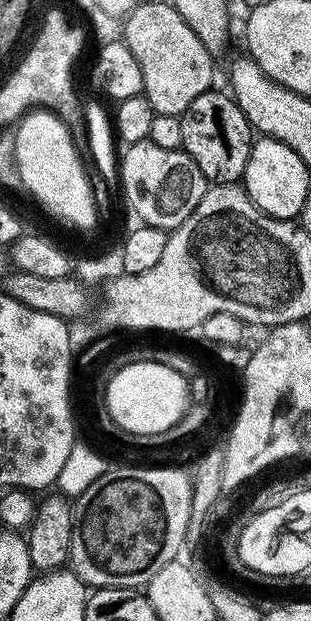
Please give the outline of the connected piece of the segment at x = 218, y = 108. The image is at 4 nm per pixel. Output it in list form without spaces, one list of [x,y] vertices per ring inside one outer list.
[[[211,88],[196,96],[196,100],[188,104],[180,117],[184,124],[182,149],[188,156],[192,156],[192,160],[196,160],[196,168],[204,172],[207,183],[220,186],[237,183],[248,164],[252,131],[244,112],[240,112],[233,97],[226,92],[221,94],[218,88]]]

